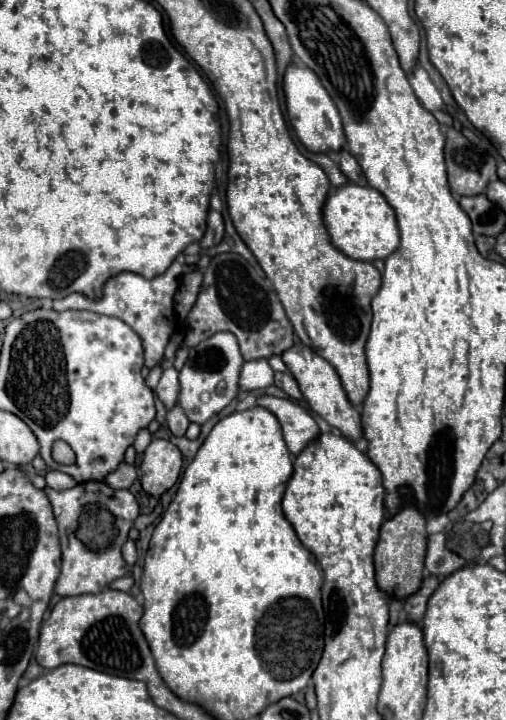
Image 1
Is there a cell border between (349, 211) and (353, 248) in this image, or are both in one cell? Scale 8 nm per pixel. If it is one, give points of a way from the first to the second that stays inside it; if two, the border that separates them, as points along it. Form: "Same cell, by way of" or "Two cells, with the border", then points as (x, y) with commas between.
Same cell, by way of (336, 234)

